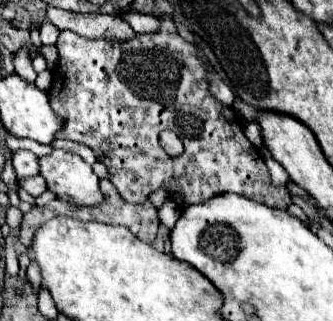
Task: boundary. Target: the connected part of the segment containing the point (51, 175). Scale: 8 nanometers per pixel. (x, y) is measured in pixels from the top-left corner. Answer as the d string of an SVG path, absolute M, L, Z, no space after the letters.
M53 150L51 154L41 156L39 174L45 178L47 188L61 200L77 206L95 206L103 200L103 194L99 192L99 178L77 154Z

